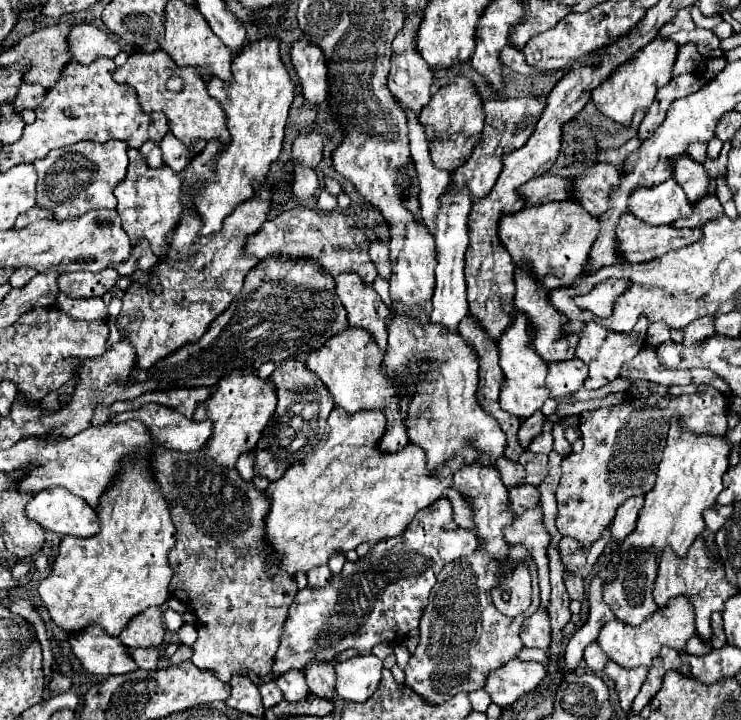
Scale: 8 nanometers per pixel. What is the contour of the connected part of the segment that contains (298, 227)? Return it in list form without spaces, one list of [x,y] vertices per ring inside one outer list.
[[[301,204],[291,210],[285,210],[273,220],[267,220],[257,234],[247,238],[245,244],[245,252],[257,258],[267,258],[271,254],[281,254],[291,260],[309,258],[321,264],[321,268],[333,278],[337,278],[339,274],[353,272],[365,282],[365,286],[373,286],[373,280],[377,278],[377,270],[369,260],[367,248],[369,248],[369,240],[363,234],[363,230],[355,226],[351,216],[345,216],[343,212],[319,214],[317,210]]]

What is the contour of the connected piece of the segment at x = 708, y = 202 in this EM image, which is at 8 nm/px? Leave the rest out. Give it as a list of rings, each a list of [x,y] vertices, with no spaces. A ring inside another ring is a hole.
[[[705,196],[697,202],[697,212],[687,218],[687,220],[677,220],[673,226],[691,226],[691,228],[697,228],[697,226],[703,226],[703,222],[707,220],[713,220],[717,214],[723,214],[723,206],[721,202],[717,200],[717,196]]]

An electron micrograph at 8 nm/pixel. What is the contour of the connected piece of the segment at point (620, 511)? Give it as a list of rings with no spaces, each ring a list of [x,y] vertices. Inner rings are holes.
[[[631,496],[617,508],[617,514],[611,526],[611,534],[615,540],[625,540],[633,532],[641,506],[643,506],[643,496]]]

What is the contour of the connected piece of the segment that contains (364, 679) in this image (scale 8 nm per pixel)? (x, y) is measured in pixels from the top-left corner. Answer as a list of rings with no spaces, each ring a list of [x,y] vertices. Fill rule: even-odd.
[[[369,654],[369,656],[353,656],[345,662],[335,664],[337,684],[335,692],[343,700],[365,702],[381,682],[383,662]]]

